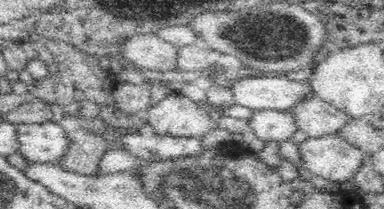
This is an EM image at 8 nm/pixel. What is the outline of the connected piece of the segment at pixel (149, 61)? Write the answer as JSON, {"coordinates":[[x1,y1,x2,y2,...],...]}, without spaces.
{"coordinates":[[151,33,127,38,121,46,121,54,140,72,156,73,179,70,182,49]]}

